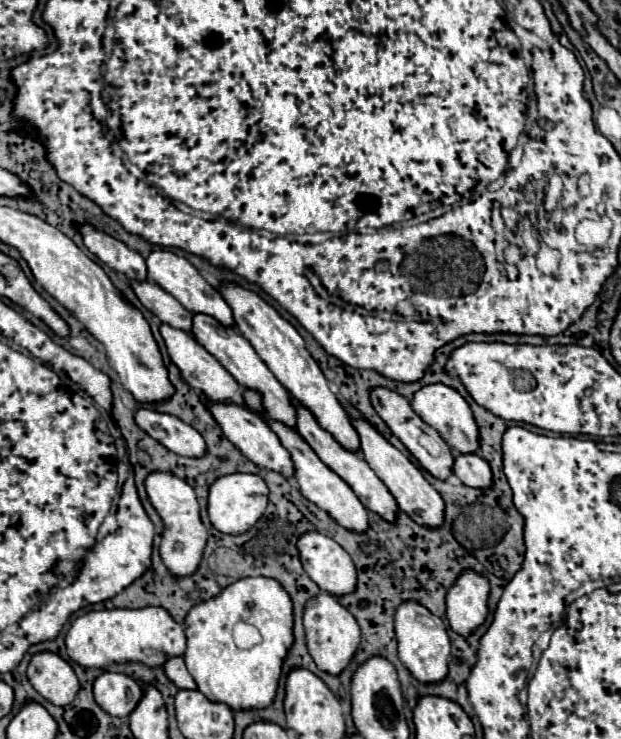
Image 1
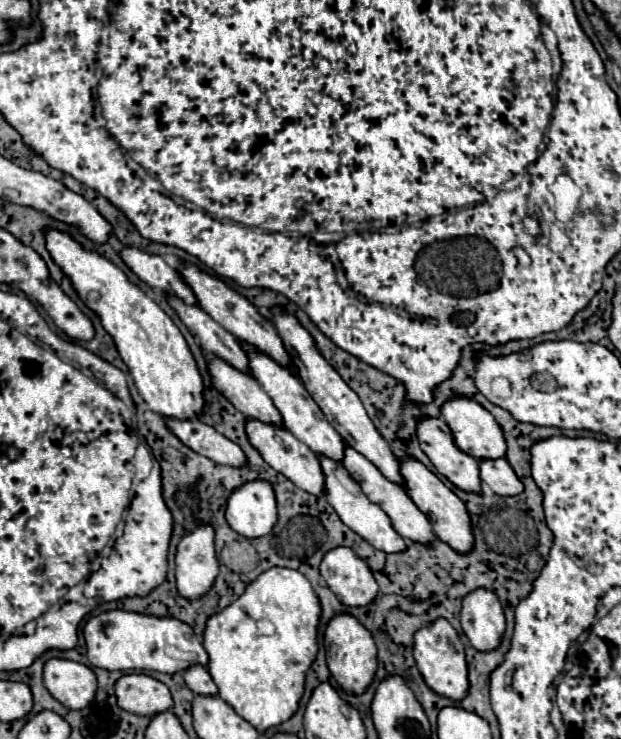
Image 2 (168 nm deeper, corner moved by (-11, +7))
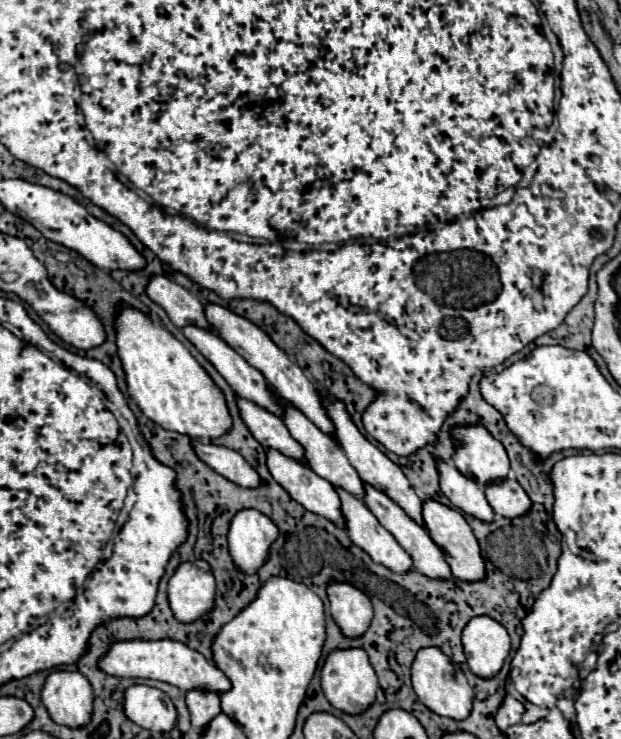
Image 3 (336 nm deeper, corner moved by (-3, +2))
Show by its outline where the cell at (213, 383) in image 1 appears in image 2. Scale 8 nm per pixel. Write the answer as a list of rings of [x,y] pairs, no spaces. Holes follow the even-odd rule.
[[[214,359],[208,367],[210,367],[214,387],[220,393],[224,393],[226,399],[248,419],[270,423],[280,429],[284,427],[280,411],[274,407],[272,399],[254,377],[230,367],[222,359]]]

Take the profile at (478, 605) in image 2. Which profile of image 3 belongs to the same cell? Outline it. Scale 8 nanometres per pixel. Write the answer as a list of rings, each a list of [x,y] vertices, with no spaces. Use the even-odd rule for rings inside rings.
[[[474,616],[462,630],[462,646],[470,670],[476,676],[492,678],[510,652],[510,636],[490,616]]]

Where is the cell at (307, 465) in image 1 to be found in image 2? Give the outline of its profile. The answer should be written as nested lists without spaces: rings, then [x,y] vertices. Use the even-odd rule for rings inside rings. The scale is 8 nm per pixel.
[[[320,457],[320,463],[322,463],[324,475],[326,475],[326,501],[334,507],[334,511],[338,513],[338,517],[342,519],[344,525],[348,525],[364,541],[368,541],[372,547],[376,547],[384,553],[400,553],[400,551],[408,549],[408,543],[394,531],[390,517],[362,493],[360,485],[350,477],[350,473],[344,469],[342,463],[336,463],[328,457]]]

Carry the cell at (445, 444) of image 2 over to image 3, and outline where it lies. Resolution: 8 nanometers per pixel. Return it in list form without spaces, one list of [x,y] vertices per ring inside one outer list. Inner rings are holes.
[[[436,458],[436,468],[440,474],[440,490],[456,508],[484,522],[492,520],[494,512],[486,502],[484,490],[478,482],[464,476],[452,462],[446,462],[442,458]]]

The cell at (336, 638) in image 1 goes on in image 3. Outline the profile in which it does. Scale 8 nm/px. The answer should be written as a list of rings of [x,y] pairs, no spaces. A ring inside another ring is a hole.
[[[336,648],[328,654],[324,668],[320,672],[322,676],[322,692],[328,698],[328,702],[348,714],[360,714],[364,712],[376,698],[378,690],[378,678],[372,670],[372,664],[368,660],[368,654],[362,648]]]

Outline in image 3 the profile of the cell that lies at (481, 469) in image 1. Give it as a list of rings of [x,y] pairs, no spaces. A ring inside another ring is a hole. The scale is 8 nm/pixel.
[[[514,478],[496,480],[496,482],[486,484],[484,494],[486,494],[486,500],[492,506],[492,510],[500,516],[514,518],[514,516],[528,512],[530,498]]]

